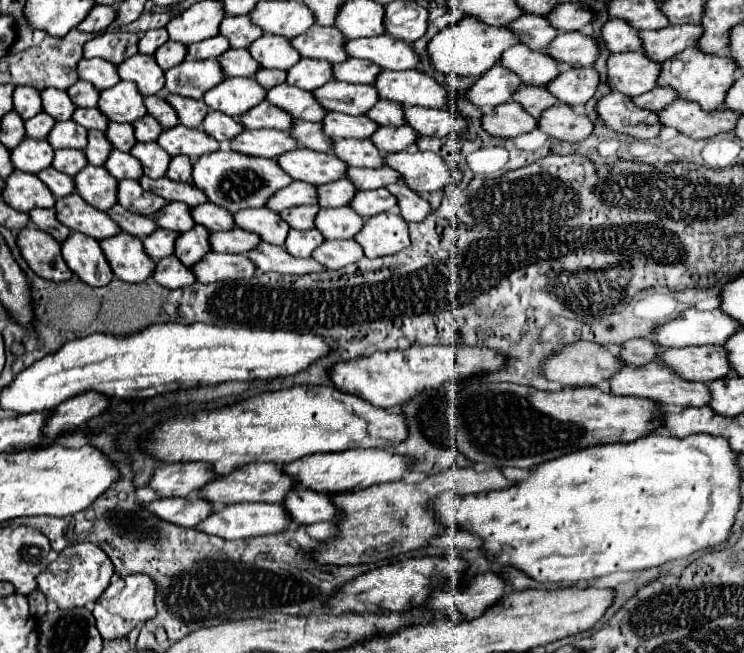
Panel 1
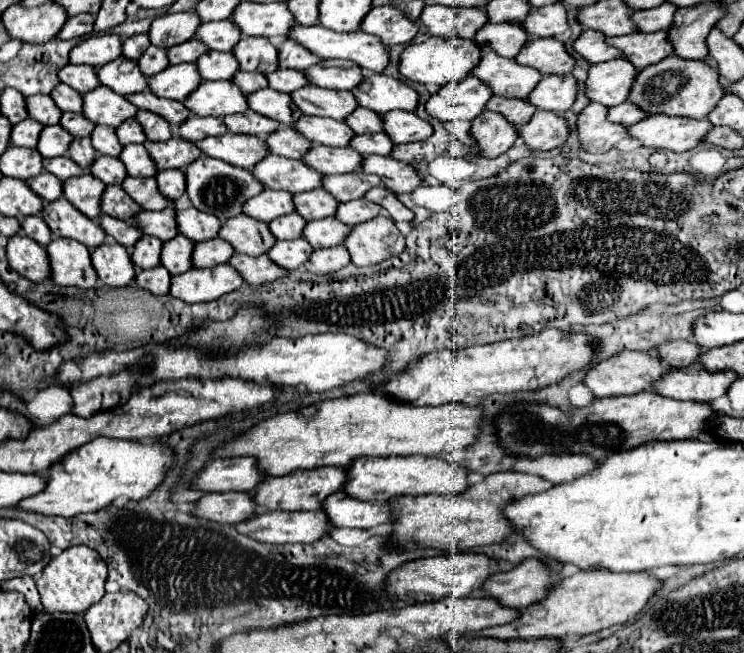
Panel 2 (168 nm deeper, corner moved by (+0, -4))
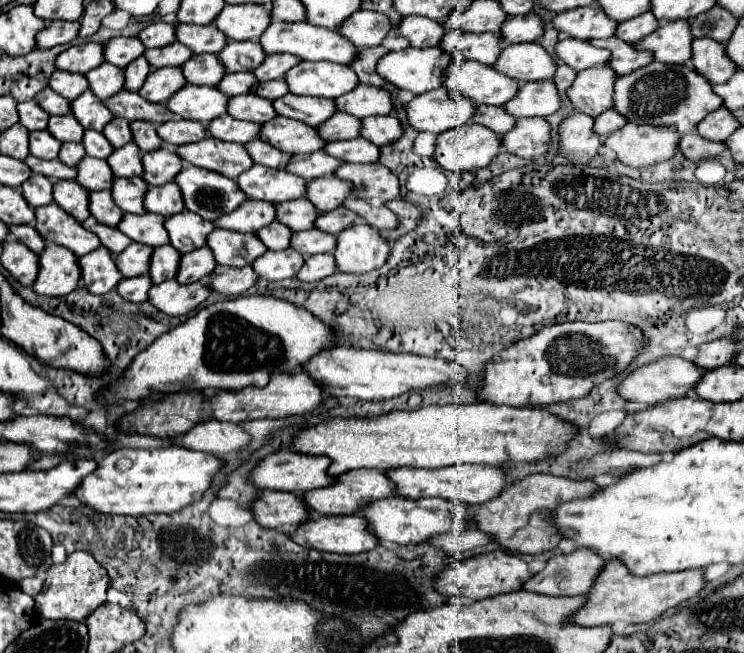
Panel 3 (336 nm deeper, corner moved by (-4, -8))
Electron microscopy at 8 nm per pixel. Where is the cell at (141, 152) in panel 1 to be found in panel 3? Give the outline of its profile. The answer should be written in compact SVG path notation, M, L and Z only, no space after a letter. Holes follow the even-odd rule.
M128 143L120 149L114 149L114 153L106 159L108 165L112 167L114 177L140 177L144 173L140 165L140 149L136 149L136 143Z

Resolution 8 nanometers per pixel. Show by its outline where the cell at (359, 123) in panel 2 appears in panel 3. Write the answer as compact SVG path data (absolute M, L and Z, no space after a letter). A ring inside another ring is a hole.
M334 113L324 125L318 127L320 135L326 141L338 141L338 139L356 139L360 135L360 119L348 117L348 113Z

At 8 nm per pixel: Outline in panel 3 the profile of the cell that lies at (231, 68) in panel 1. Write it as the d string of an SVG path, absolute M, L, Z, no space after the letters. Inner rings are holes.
M194 55L182 65L184 77L192 85L218 85L226 75L224 65L214 55Z

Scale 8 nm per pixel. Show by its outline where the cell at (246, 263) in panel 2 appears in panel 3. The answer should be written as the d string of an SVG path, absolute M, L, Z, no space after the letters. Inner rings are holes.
M218 265L212 271L210 277L210 287L218 293L226 293L226 295L242 295L246 293L250 287L254 287L258 281L256 271L252 269L252 265L248 267L228 267L228 265Z

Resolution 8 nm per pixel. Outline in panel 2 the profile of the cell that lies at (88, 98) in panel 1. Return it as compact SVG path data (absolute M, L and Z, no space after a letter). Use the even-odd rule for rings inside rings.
M64 83L56 85L52 89L50 97L52 97L52 101L56 103L56 107L60 111L78 111L78 113L82 113L82 95L76 93L74 89L70 89L68 85L64 85Z

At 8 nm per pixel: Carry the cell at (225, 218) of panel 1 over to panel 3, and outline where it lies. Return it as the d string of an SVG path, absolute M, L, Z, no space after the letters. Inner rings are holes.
M184 209L178 215L166 219L166 231L170 233L170 243L180 251L188 253L204 245L208 233L212 233L214 223L204 221L200 215Z

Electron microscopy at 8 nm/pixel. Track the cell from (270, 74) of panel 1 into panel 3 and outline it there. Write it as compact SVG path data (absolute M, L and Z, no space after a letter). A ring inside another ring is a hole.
M226 73L224 79L218 83L220 91L226 93L228 97L234 97L234 95L244 95L244 93L254 93L256 85L260 81L256 81L256 75L254 73Z

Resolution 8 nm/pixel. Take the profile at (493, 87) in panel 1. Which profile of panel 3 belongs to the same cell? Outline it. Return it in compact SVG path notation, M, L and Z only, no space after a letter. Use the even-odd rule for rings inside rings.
M438 87L418 95L406 105L406 111L412 127L420 131L442 133L472 121L476 113L476 103L460 97L452 101L452 97L448 97L448 89Z

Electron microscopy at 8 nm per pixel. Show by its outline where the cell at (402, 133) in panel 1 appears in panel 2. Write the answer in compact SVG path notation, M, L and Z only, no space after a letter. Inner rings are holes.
M370 133L370 135L354 135L348 143L360 155L390 155L392 143L384 133Z

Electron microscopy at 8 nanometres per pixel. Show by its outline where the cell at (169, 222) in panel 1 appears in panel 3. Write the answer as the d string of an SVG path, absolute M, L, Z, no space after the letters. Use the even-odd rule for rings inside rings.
M128 213L118 223L118 229L136 243L160 247L168 243L168 231L164 229L164 221L166 221L164 217L156 217L154 213L144 213L144 215Z

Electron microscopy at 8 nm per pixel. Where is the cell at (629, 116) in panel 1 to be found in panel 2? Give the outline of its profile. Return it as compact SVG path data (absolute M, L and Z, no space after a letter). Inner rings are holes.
M588 103L580 111L576 127L578 127L578 141L584 151L604 153L604 151L612 149L614 143L628 137L626 127L610 123L606 119L606 113L608 113L608 109L604 109L602 105L596 105L596 103Z

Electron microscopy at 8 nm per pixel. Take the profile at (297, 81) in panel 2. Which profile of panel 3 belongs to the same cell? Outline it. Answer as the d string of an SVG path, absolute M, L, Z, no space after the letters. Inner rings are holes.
M284 79L264 81L264 83L260 83L260 85L258 85L258 89L256 89L256 95L266 97L266 99L270 99L270 101L280 99L280 97L284 97L286 93L288 93L288 85L286 85L286 81L284 81Z

